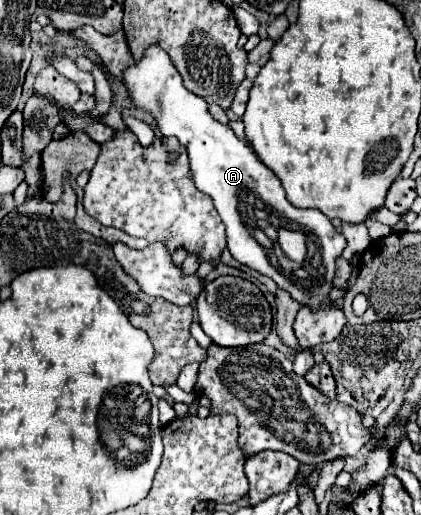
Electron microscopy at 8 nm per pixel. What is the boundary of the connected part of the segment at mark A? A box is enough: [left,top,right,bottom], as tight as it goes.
[125,46,346,312]

